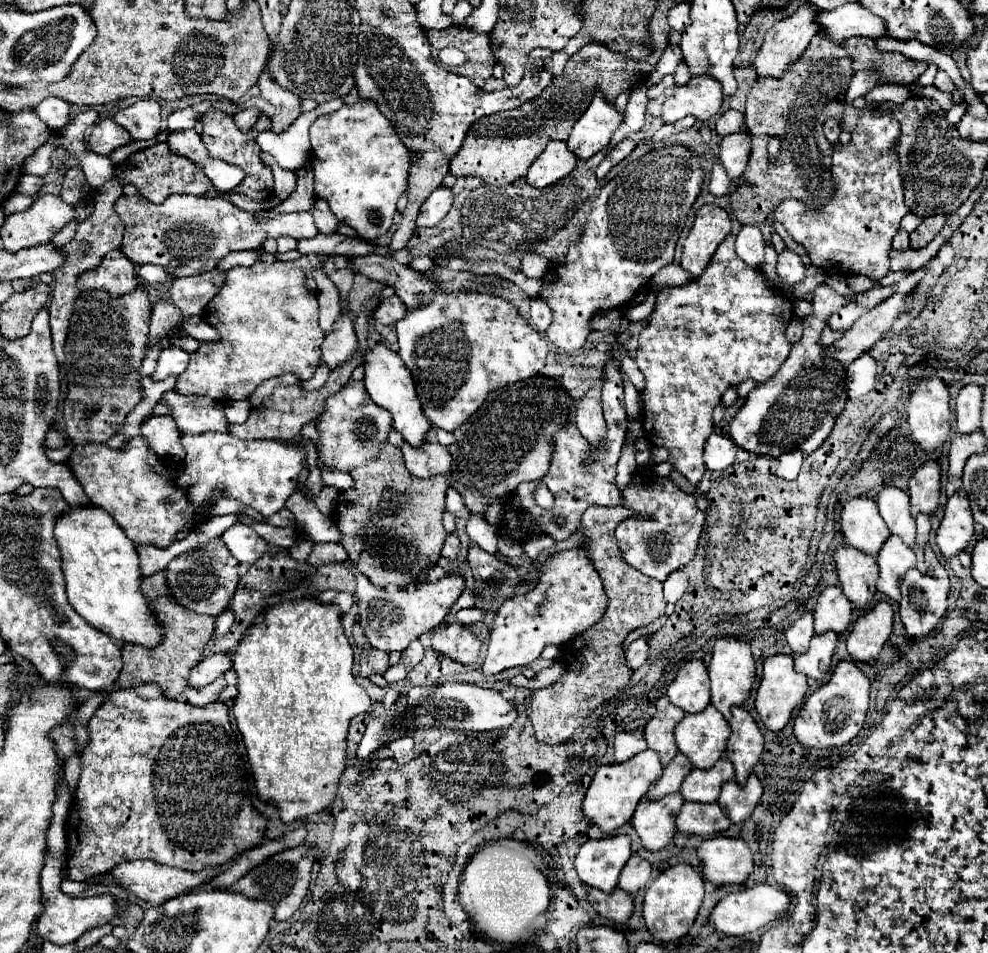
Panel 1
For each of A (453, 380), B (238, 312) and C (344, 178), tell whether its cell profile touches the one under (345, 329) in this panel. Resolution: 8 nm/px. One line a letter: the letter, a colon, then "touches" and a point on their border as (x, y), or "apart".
A: apart
B: touches (320, 347)
C: apart

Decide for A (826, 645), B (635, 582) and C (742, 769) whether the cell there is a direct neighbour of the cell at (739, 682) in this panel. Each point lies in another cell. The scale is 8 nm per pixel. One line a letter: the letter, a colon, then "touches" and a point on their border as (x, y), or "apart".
A: apart
B: apart
C: touches (731, 711)

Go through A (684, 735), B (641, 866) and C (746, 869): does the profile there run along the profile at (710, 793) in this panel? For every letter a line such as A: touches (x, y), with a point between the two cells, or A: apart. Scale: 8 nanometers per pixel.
A: touches (709, 766)
B: apart
C: apart

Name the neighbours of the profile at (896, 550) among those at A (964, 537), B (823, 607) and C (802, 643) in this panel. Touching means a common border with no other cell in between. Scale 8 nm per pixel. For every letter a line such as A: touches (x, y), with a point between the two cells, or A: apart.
A: apart
B: apart
C: apart

